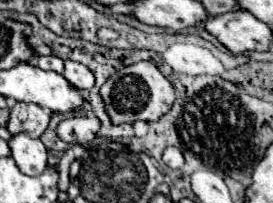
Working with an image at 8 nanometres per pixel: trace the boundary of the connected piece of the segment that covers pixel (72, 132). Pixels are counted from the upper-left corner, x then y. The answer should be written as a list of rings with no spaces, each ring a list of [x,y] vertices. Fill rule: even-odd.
[[[74,115],[74,117],[68,117],[68,119],[60,121],[58,127],[56,127],[56,133],[66,143],[74,143],[74,141],[88,143],[96,137],[98,129],[100,129],[100,121],[96,117]]]

